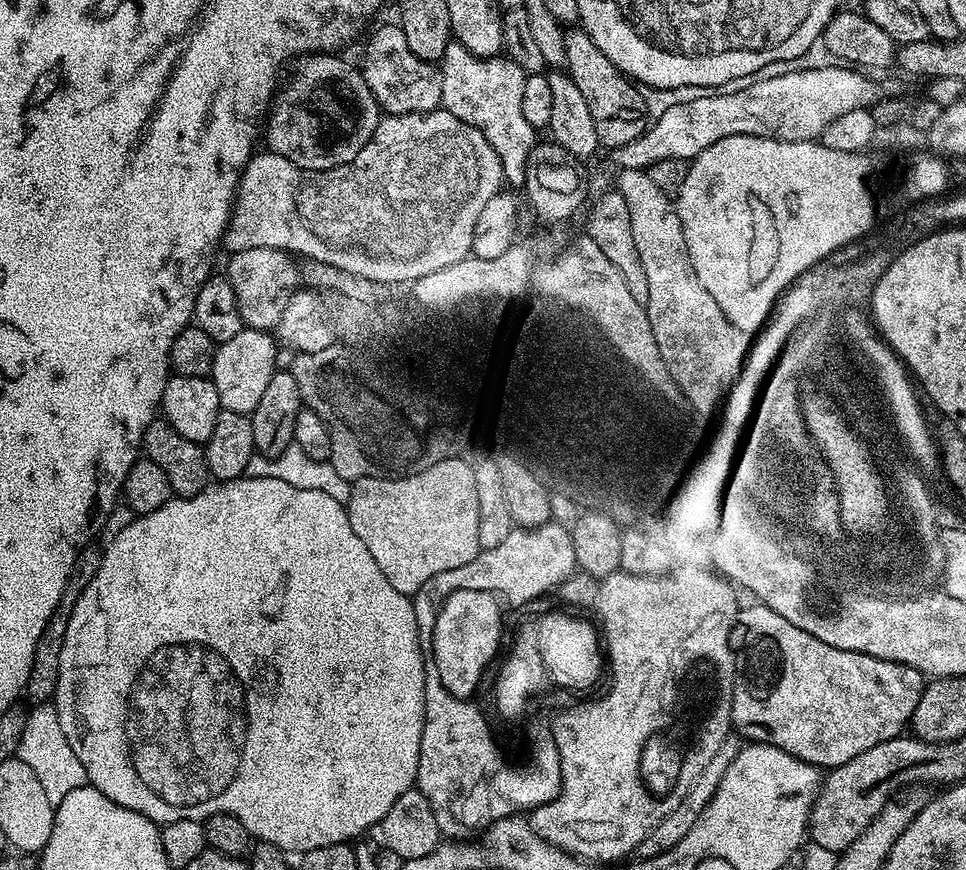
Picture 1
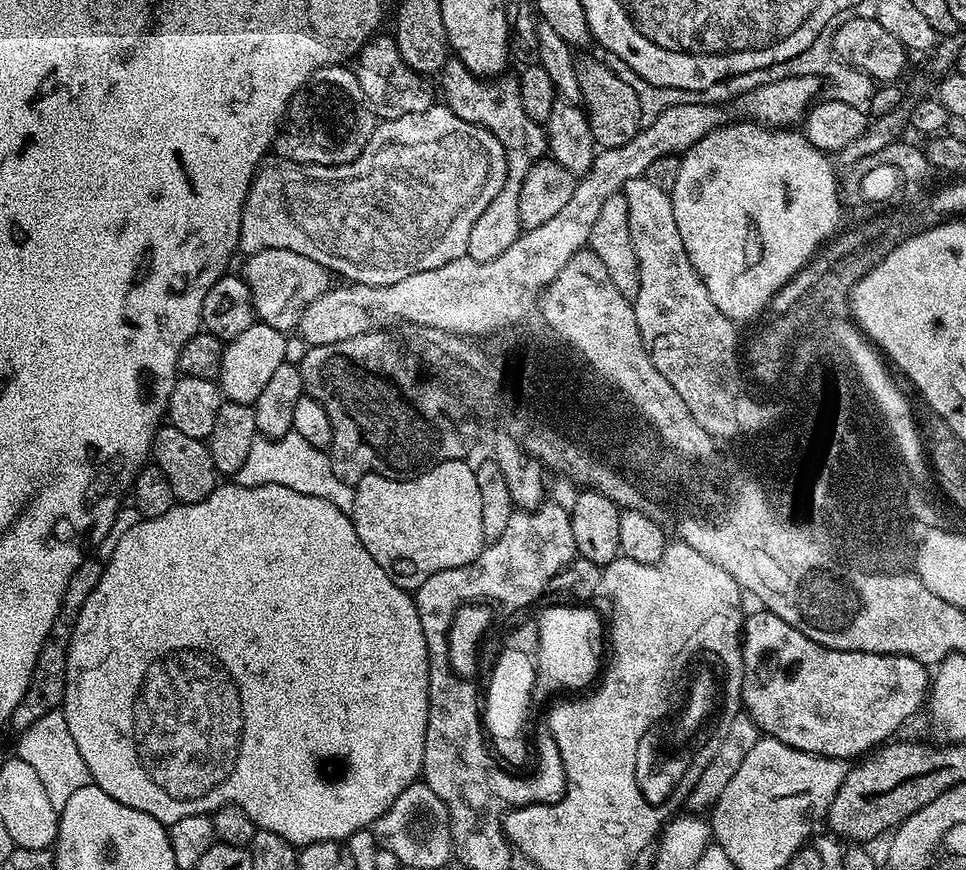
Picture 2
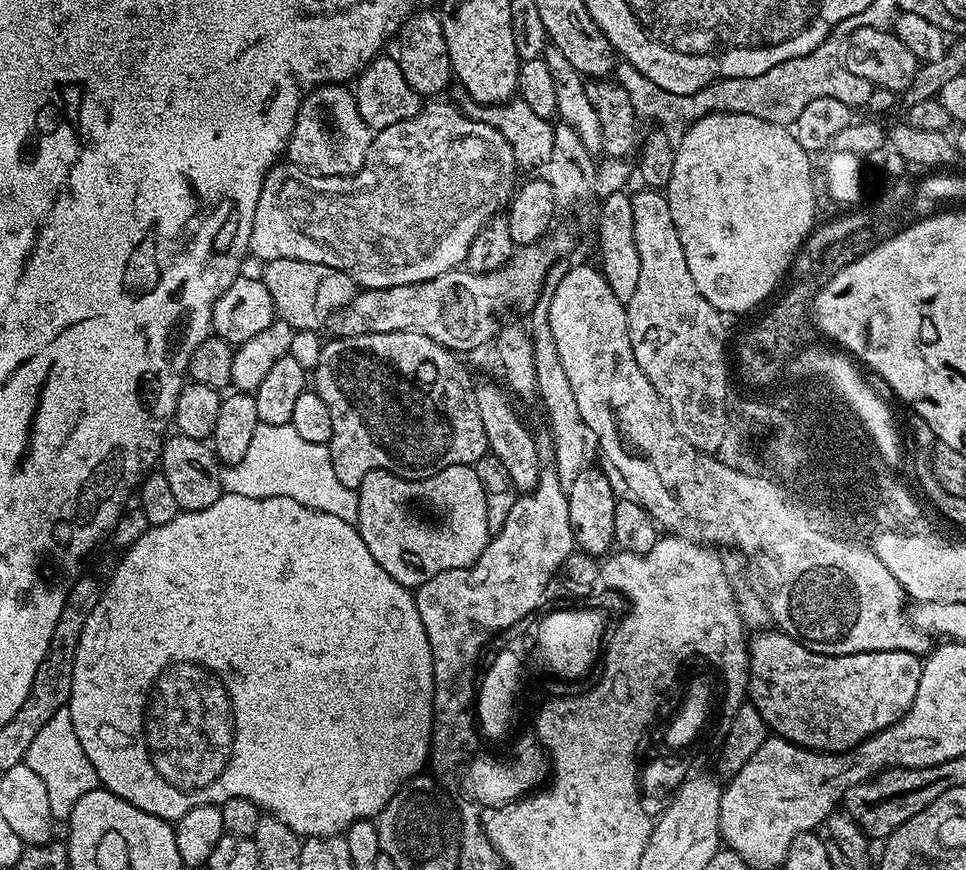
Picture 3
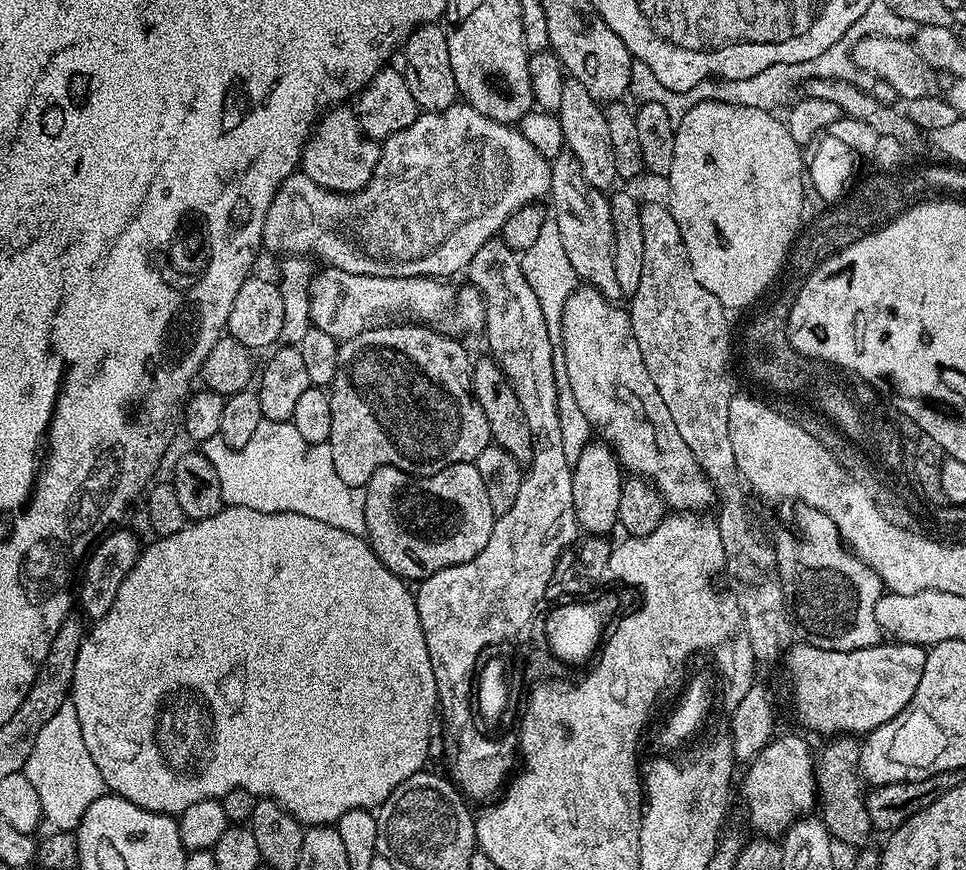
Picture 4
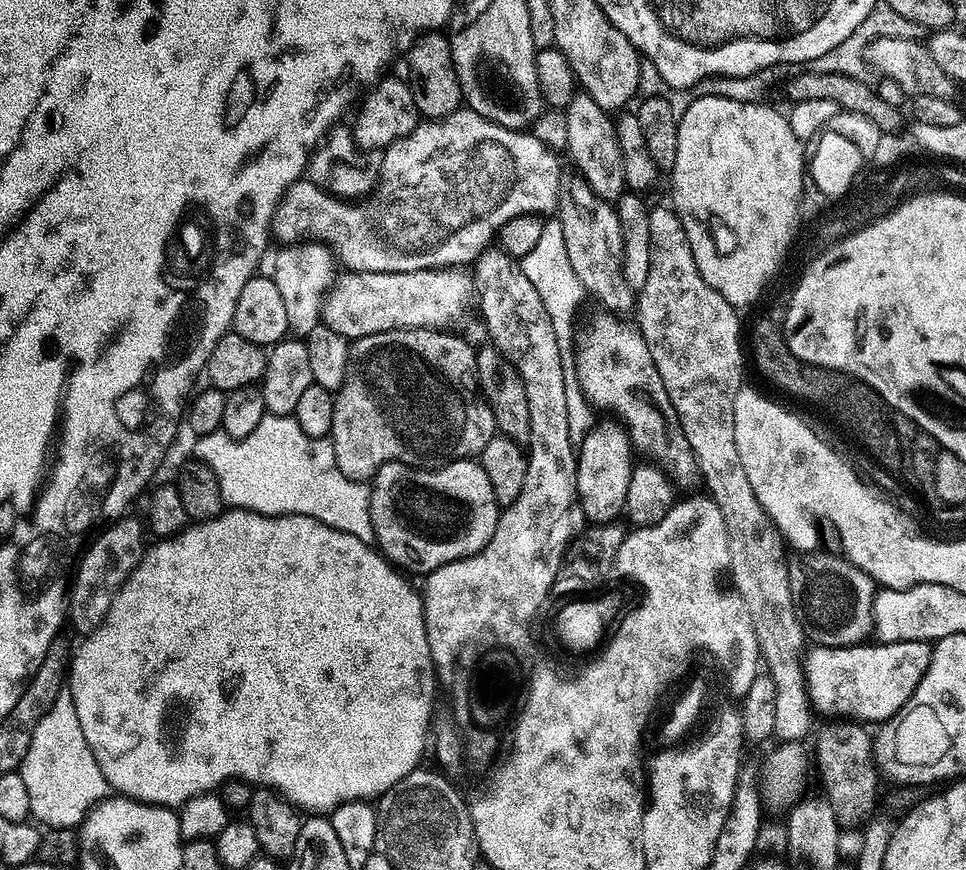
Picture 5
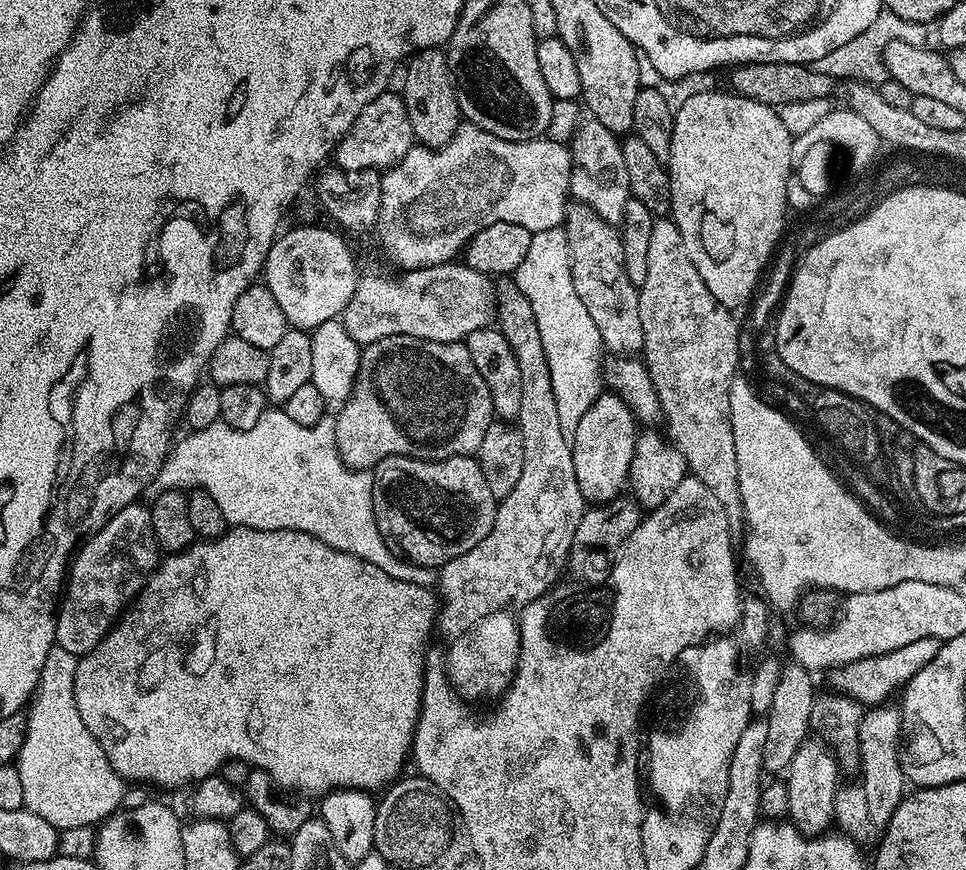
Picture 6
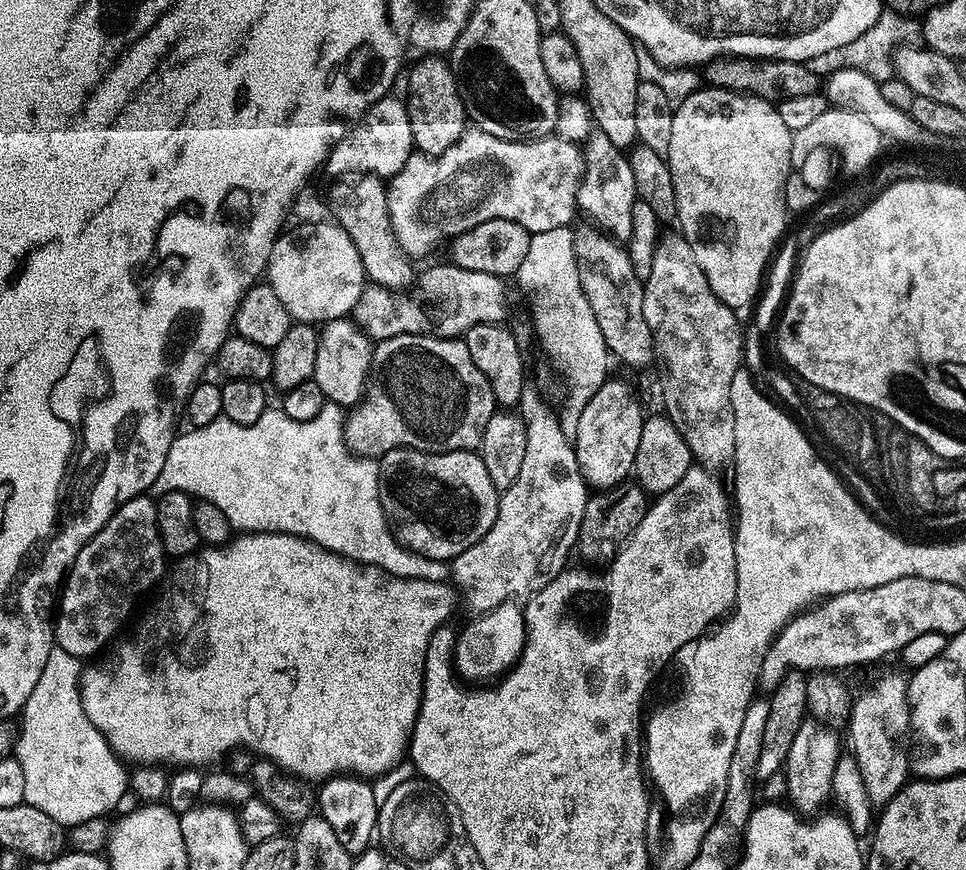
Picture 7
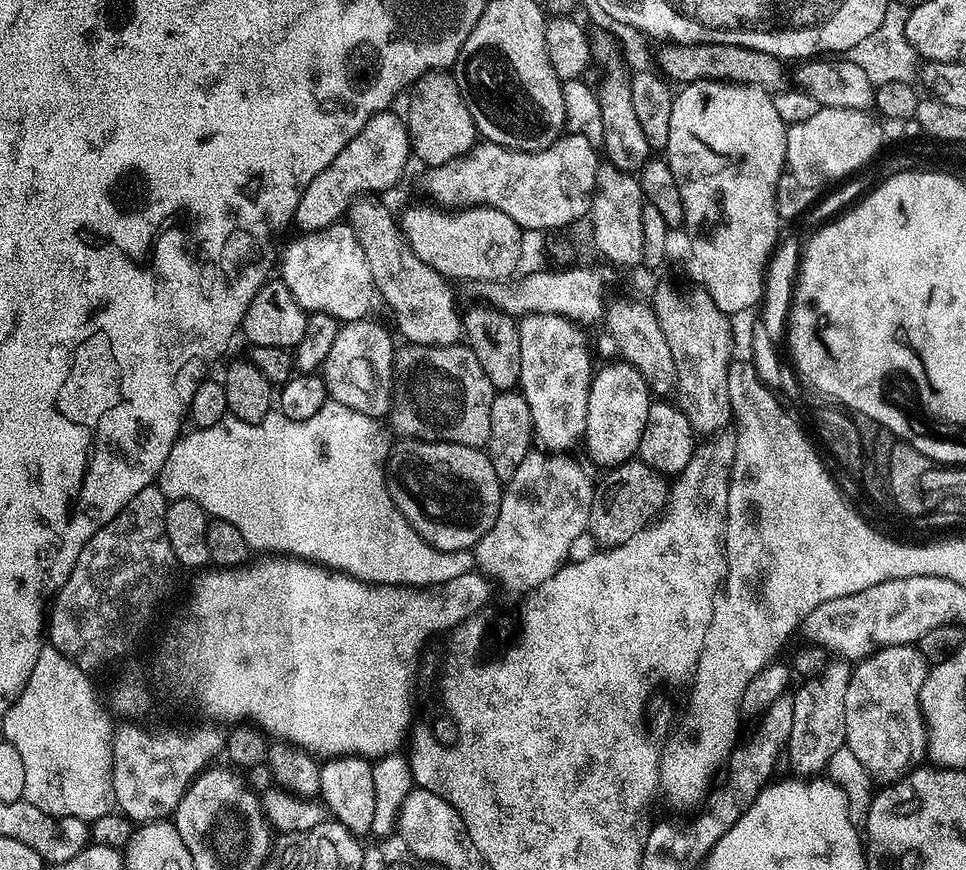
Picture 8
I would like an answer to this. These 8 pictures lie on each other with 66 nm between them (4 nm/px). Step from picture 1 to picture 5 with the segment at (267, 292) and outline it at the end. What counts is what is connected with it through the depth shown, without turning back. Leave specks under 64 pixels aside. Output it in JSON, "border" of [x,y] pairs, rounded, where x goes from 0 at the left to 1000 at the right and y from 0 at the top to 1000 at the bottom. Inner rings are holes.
{"border":[[[475,307],[442,308],[423,313],[361,313],[349,318],[344,336],[335,348],[333,370],[347,384],[363,393],[379,389],[383,384],[395,384],[404,379],[421,377],[443,377],[446,379],[468,379],[471,372],[491,354],[491,328],[483,311]]]}

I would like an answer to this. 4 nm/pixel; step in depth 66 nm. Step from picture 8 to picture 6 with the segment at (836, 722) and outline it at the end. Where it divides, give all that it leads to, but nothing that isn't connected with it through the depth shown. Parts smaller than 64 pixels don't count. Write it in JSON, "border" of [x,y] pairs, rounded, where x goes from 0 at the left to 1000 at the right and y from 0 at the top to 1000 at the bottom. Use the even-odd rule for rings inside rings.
{"border":[[[849,848],[832,849],[825,860],[821,874],[816,878],[814,893],[817,913],[817,926],[814,930],[815,941],[823,947],[833,961],[847,961],[856,957],[863,947],[863,917],[865,907],[871,900],[872,883],[866,877],[862,861]]]}

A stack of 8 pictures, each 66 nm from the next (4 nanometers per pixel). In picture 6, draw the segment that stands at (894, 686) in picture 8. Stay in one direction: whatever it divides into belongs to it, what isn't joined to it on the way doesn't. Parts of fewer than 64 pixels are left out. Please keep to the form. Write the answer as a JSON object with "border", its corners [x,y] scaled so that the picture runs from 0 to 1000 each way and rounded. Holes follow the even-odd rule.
{"border":[[[915,809],[904,813],[893,820],[889,832],[889,884],[892,885],[890,902],[900,930],[904,953],[914,954],[924,939],[935,920],[938,907],[938,893],[932,878],[934,868],[935,828],[929,813]]]}

